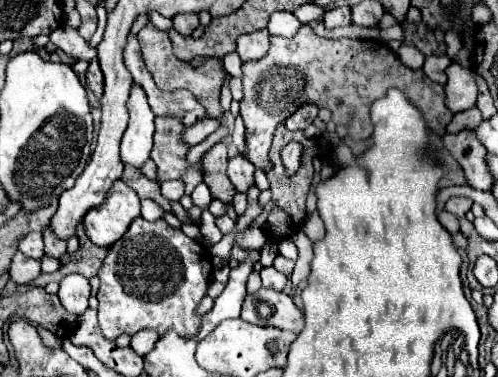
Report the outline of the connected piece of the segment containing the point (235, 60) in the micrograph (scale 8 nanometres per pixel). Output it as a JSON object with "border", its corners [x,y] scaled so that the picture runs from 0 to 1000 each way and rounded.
{"border":[[[464,141],[464,146],[452,146],[448,151],[448,172],[452,172],[452,183],[468,199],[468,204],[488,204],[488,188],[484,188],[484,156],[480,156],[480,146],[476,141]]]}

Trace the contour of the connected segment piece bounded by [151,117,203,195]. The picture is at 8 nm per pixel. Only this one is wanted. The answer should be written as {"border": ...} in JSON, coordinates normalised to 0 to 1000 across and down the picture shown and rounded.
{"border":[[[315,310],[311,316],[311,385],[303,401],[303,422],[315,432],[319,480],[367,475],[371,512],[384,517],[396,485],[408,480],[400,438],[376,438],[376,385],[363,374],[371,332],[347,310]]]}

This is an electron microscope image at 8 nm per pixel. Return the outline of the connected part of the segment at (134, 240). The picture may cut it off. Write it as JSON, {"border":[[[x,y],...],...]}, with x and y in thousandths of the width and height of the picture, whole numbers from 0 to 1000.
{"border":[[[275,576],[275,581],[259,597],[255,618],[251,618],[239,639],[231,639],[231,645],[219,655],[219,671],[215,671],[211,692],[207,692],[207,708],[199,714],[203,761],[199,761],[199,777],[195,777],[195,793],[199,793],[199,820],[195,820],[195,825],[199,825],[199,867],[203,867],[207,889],[211,889],[215,899],[235,899],[235,894],[247,889],[247,883],[255,883],[255,889],[271,889],[271,883],[283,878],[283,873],[311,873],[319,889],[327,889],[327,883],[335,883],[335,878],[355,878],[363,894],[388,894],[388,889],[400,878],[400,862],[404,862],[404,841],[396,836],[392,820],[396,820],[396,809],[404,804],[404,793],[412,788],[412,777],[416,777],[416,767],[420,767],[424,719],[428,719],[428,708],[424,708],[420,666],[416,666],[400,639],[380,634],[376,623],[367,623],[363,607],[347,607],[347,602],[339,602],[327,581],[299,592],[299,586],[291,586],[287,576]]]}

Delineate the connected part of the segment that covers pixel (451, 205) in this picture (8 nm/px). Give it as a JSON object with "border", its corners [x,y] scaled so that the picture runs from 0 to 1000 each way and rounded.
{"border":[[[906,523],[894,544],[894,554],[918,576],[934,576],[934,565],[946,554],[950,533],[942,523]]]}

